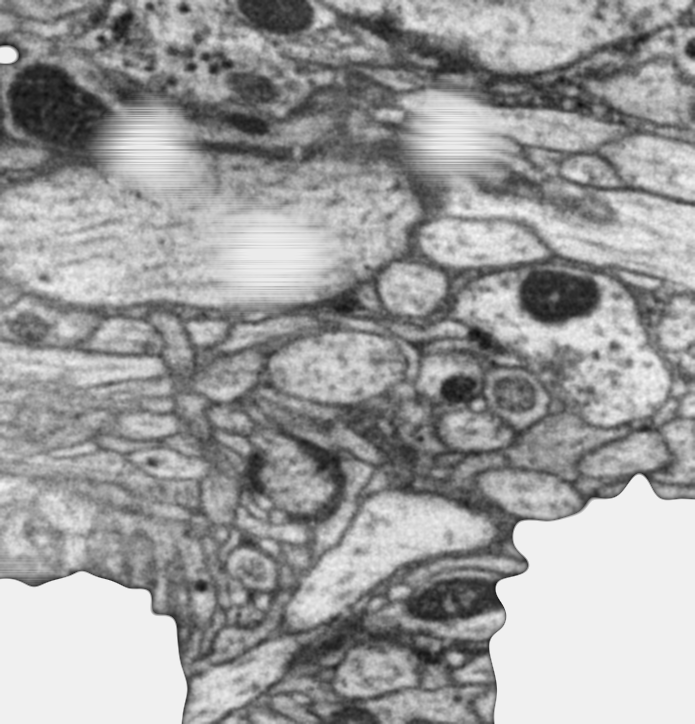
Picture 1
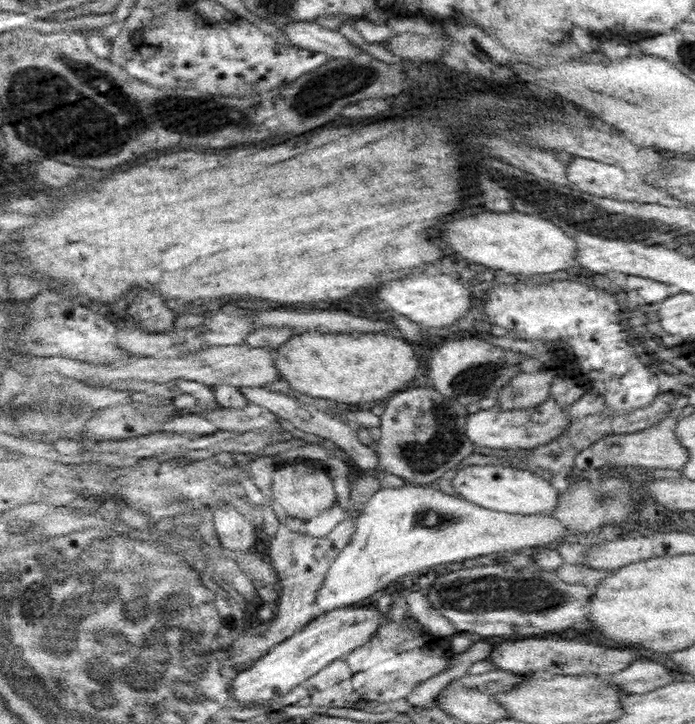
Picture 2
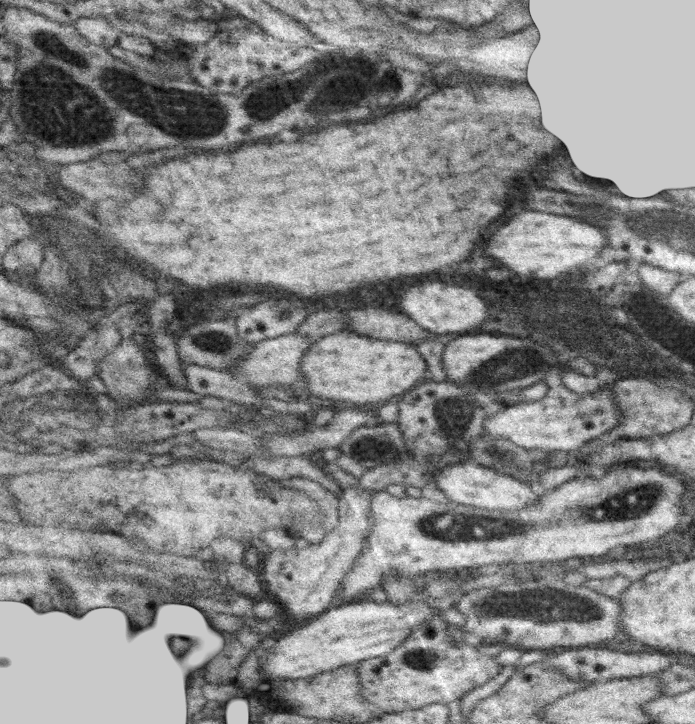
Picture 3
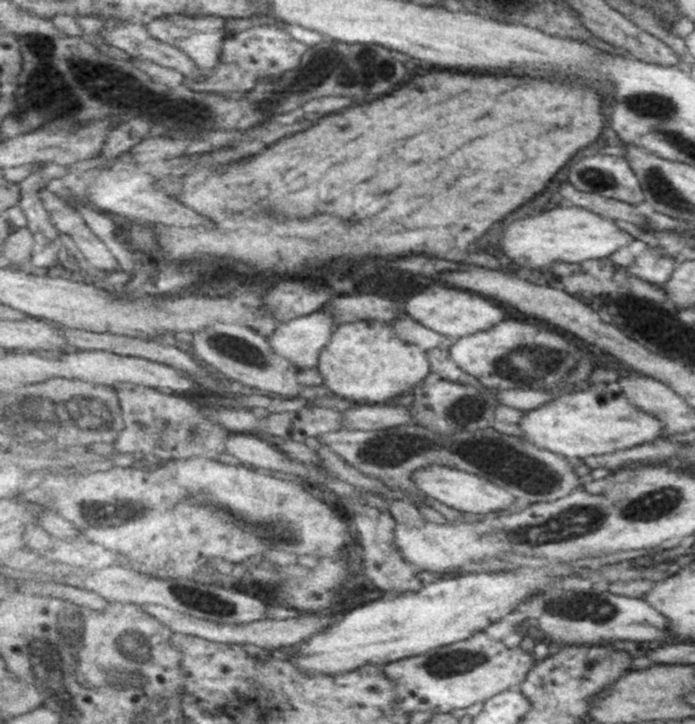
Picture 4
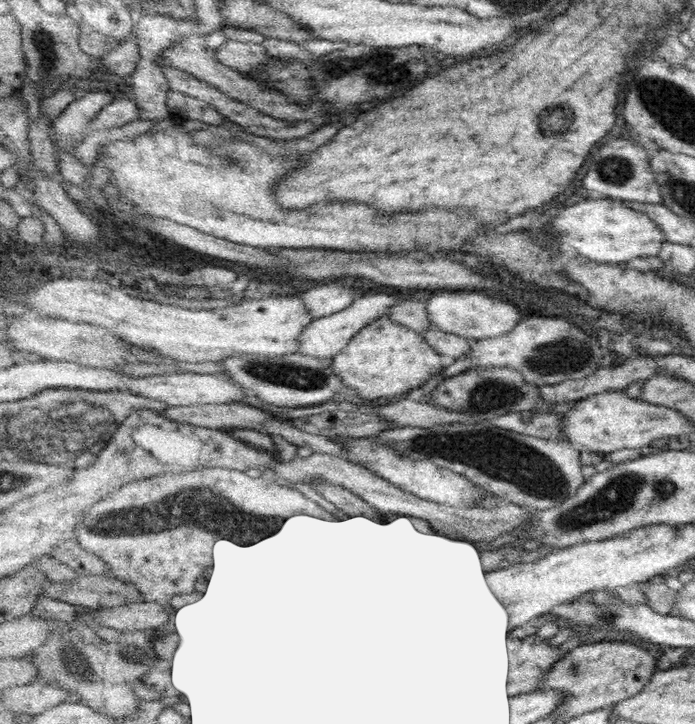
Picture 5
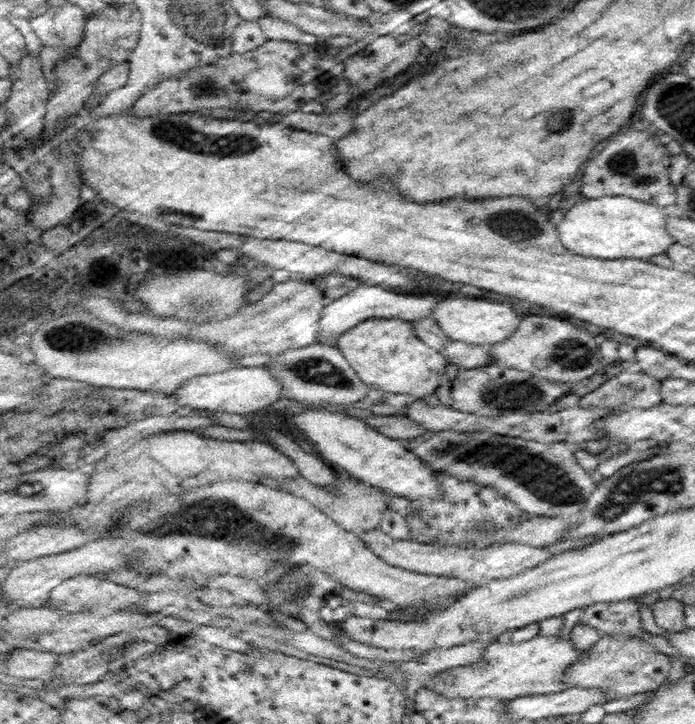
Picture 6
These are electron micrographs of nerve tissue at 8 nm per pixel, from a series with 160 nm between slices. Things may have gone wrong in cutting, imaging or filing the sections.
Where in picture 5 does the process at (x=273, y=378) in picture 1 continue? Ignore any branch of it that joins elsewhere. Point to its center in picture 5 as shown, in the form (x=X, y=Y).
(x=382, y=360)

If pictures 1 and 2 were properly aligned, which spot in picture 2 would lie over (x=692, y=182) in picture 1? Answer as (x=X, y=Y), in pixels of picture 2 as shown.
(x=691, y=192)

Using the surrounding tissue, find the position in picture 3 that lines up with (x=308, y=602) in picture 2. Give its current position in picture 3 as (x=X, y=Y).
(x=300, y=602)

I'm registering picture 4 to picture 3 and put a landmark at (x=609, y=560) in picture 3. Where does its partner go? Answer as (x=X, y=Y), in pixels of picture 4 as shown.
(x=613, y=559)

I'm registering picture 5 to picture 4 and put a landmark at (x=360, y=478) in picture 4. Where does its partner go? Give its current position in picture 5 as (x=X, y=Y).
(x=358, y=476)

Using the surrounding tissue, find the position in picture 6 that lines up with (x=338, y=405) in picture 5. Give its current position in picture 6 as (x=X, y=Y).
(x=339, y=401)

